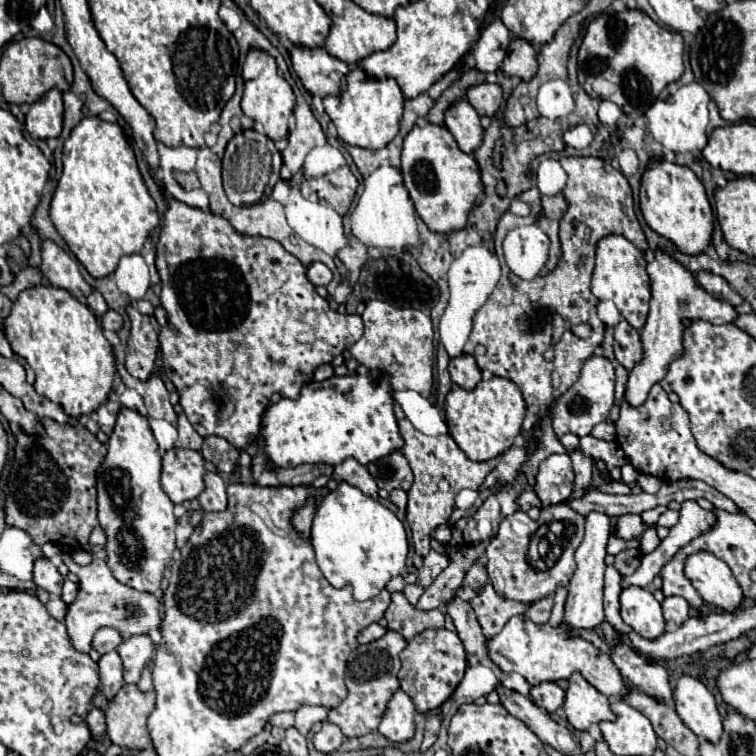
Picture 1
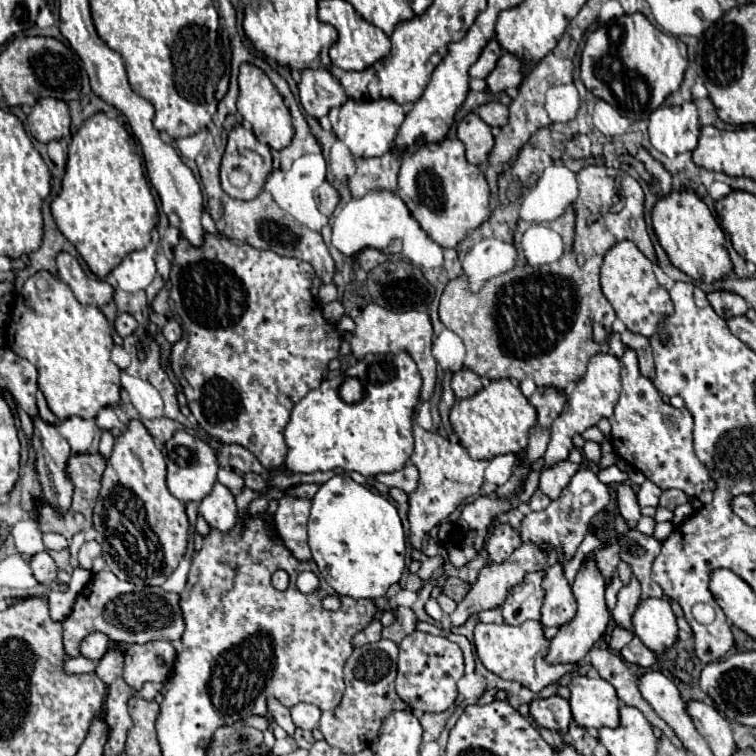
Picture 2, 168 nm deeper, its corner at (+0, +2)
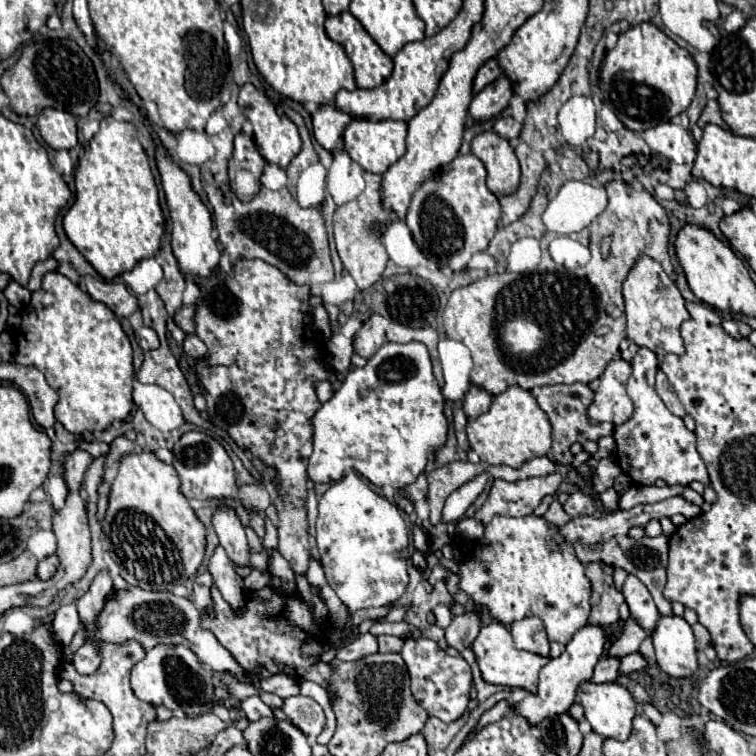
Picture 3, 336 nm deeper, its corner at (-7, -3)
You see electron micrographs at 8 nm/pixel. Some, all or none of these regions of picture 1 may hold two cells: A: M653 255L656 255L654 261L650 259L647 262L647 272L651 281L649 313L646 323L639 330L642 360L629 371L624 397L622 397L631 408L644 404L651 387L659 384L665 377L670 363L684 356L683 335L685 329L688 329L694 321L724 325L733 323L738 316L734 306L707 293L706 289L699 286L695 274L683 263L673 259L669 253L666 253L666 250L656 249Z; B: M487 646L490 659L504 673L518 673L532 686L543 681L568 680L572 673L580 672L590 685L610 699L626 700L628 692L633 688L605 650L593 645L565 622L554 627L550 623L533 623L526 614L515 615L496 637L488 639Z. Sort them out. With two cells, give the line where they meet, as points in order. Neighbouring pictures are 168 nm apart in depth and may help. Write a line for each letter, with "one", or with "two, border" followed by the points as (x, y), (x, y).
A: one
B: one

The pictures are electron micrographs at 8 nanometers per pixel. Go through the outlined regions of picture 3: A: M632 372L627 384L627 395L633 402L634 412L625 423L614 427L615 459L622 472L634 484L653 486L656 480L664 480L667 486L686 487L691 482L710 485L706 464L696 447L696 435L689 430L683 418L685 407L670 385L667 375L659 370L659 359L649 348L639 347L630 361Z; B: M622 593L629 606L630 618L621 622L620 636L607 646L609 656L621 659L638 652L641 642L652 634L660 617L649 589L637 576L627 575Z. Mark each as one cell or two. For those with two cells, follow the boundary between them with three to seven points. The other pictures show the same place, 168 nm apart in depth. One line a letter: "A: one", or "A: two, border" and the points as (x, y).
A: two, border (658, 369), (655, 372), (654, 389), (664, 405), (675, 415), (679, 415), (682, 418)
B: two, border (630, 616), (632, 615), (636, 619), (648, 635)

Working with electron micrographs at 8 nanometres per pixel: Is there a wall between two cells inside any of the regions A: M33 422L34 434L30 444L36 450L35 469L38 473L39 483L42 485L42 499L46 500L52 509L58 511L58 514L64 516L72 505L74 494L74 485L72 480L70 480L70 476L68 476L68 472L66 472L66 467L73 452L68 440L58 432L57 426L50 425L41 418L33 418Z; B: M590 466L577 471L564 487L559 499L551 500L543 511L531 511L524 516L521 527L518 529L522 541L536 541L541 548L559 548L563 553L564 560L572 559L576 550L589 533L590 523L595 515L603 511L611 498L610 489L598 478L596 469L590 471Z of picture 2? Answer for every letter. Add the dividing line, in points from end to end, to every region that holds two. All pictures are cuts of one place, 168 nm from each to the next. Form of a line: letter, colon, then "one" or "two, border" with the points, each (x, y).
A: one
B: one

